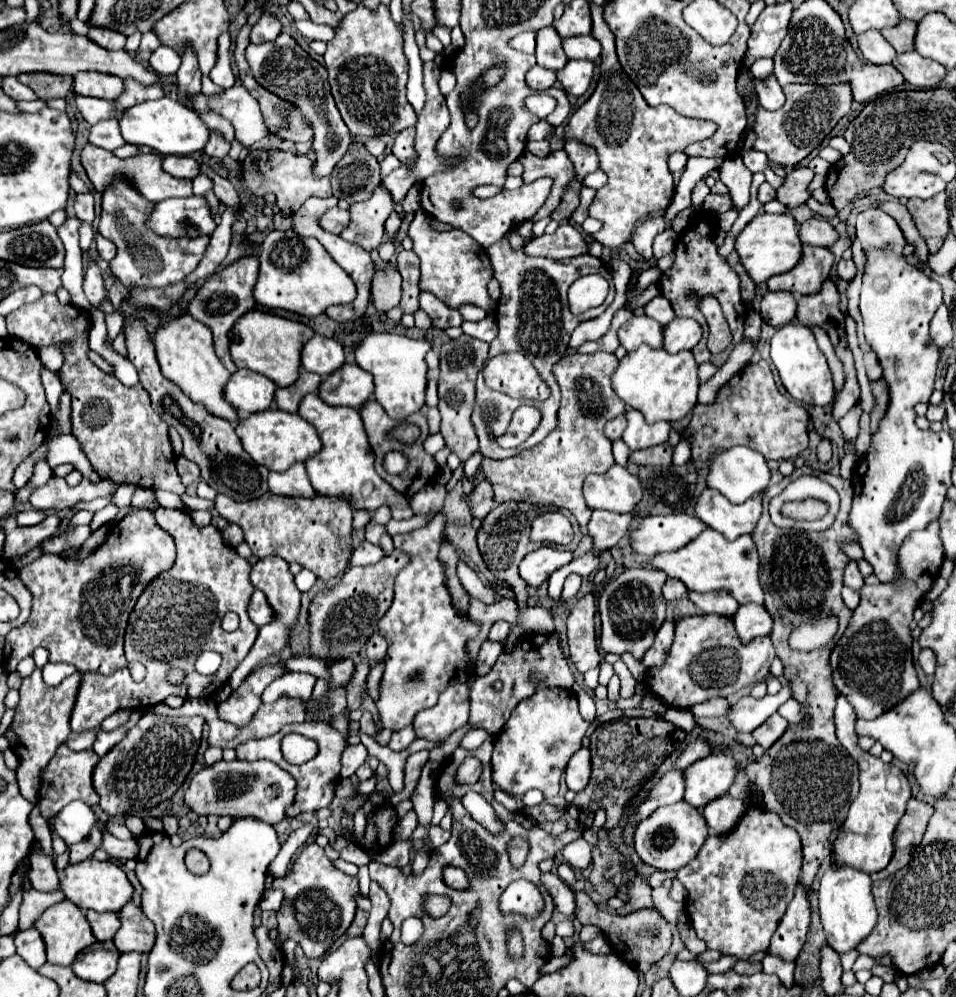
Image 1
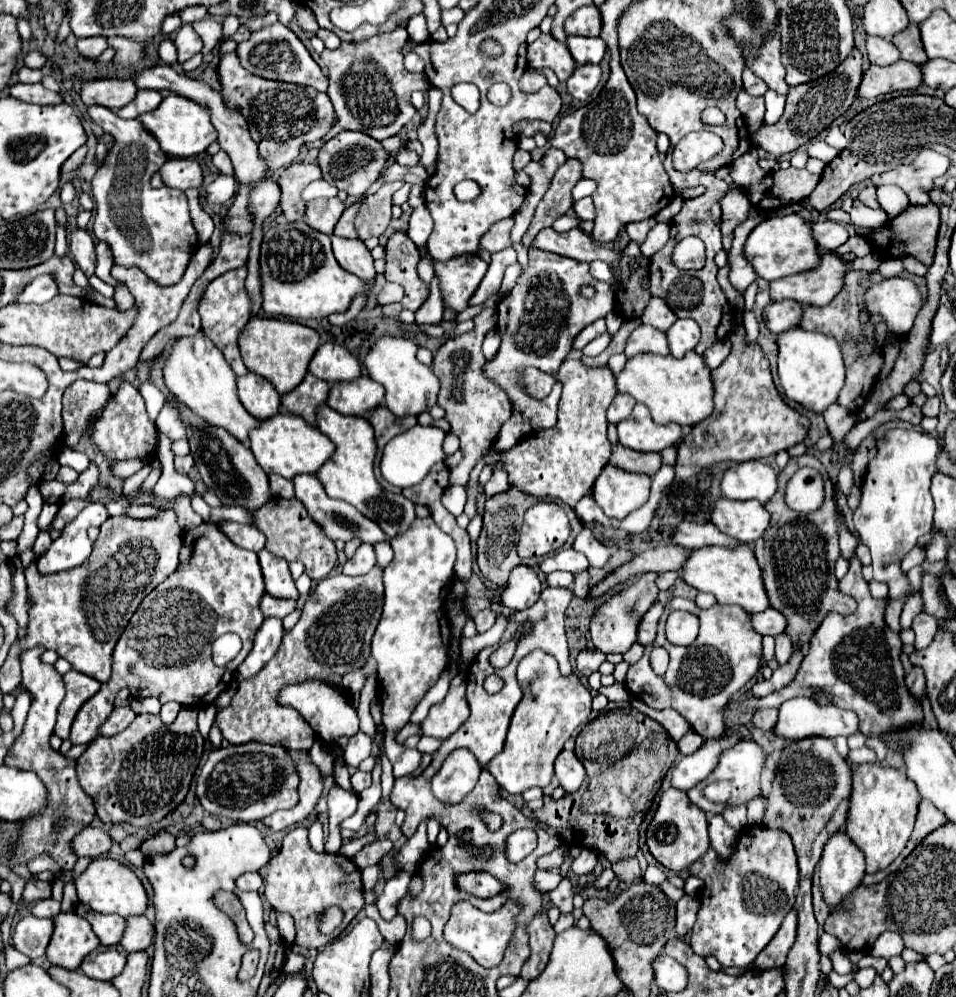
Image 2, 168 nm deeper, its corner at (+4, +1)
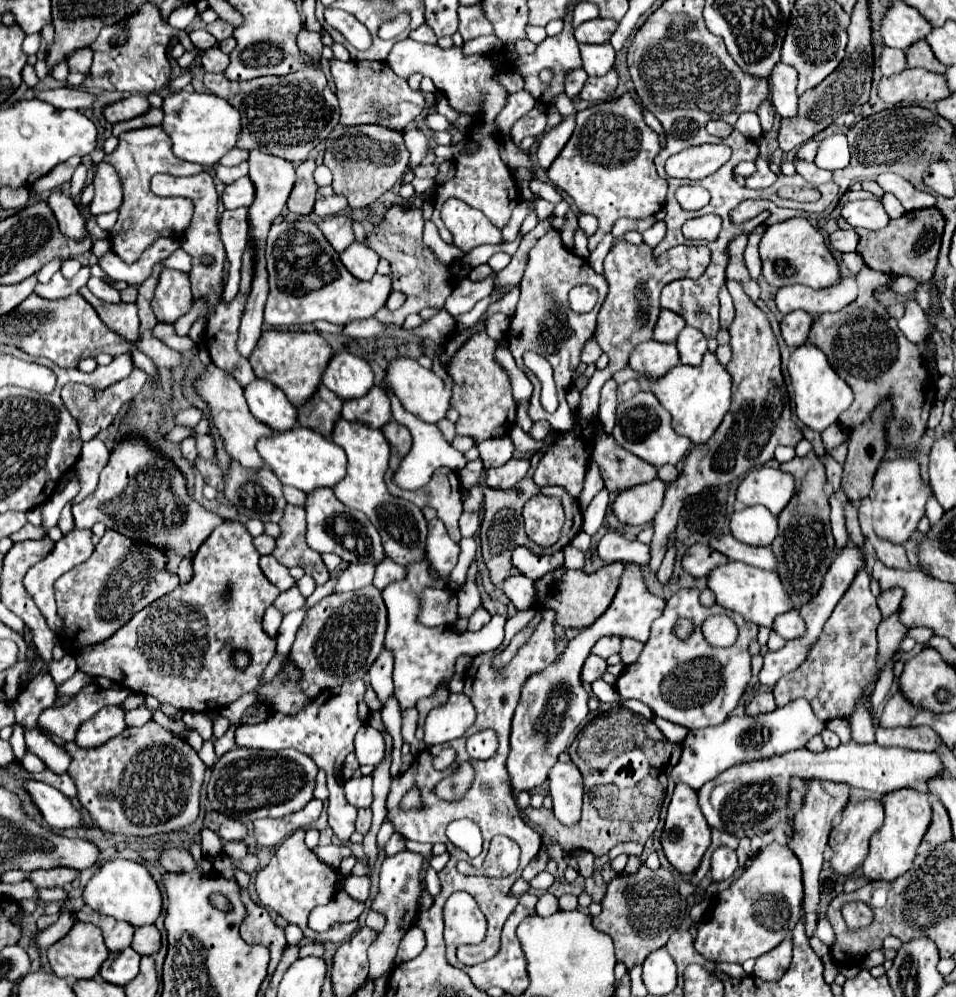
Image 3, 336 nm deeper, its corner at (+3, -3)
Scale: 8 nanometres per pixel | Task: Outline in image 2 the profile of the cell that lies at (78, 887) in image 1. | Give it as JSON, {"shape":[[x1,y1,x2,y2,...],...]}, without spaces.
{"shape":[[110,857,90,861,88,869,74,883,78,889,78,899,98,913,116,913,120,917,132,917,132,915,144,915,148,907,146,889,142,881,136,877,136,873,128,865]]}

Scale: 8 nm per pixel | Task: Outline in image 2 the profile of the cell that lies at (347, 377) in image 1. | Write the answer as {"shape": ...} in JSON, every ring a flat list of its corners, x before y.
{"shape":[[362,375,356,383,336,383,330,387,328,405,342,415,364,417,384,401,384,387,374,379]]}

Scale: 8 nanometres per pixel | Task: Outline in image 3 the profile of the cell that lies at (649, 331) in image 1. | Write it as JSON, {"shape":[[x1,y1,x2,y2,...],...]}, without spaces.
{"shape":[[649,339,639,343,633,349,633,355,629,355,629,367,639,373,649,373,651,377,661,377,675,365,679,365,675,343,657,343,655,339]]}

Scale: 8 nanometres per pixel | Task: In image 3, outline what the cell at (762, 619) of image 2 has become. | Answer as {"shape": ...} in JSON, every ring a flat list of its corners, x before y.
{"shape":[[787,611,785,615,777,615,771,629,775,633,779,633,783,639,795,639,797,635,803,635,805,623,803,623,799,611]]}

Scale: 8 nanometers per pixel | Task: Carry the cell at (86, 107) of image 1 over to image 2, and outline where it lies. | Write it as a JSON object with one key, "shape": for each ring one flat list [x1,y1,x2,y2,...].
{"shape":[[88,107,94,123,118,143,118,151,108,151,106,163,92,179,96,201,94,235,106,241,114,253,114,263,124,267,140,267,152,281,162,287,176,285,198,247,198,235,190,219,188,199,182,191,154,188,150,177,160,170,170,157,160,149,156,137,138,119,120,119,106,107]]}

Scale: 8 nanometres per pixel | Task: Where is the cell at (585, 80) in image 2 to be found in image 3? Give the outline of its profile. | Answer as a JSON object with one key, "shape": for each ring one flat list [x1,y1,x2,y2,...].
{"shape":[[609,71,603,77,589,77,585,81,585,87,581,89,579,99,605,101,605,99,611,99,611,93,615,91,615,87,617,87,617,73,615,71]]}

